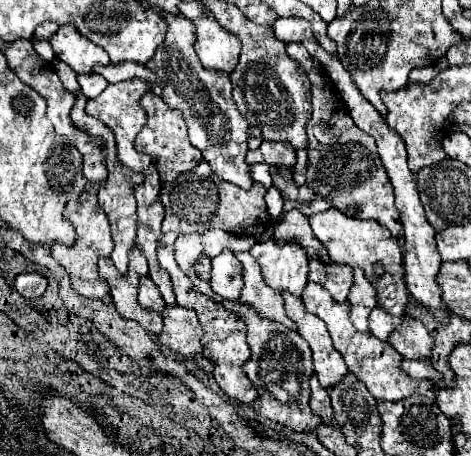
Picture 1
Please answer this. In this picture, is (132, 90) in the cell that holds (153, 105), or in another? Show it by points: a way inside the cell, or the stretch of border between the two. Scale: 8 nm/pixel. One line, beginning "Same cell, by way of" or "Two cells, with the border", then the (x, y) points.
Two cells, with the border (152, 91), (143, 94), (139, 100), (141, 108), (146, 112), (146, 124), (134, 141), (134, 147), (137, 149), (137, 152), (151, 157), (152, 163)

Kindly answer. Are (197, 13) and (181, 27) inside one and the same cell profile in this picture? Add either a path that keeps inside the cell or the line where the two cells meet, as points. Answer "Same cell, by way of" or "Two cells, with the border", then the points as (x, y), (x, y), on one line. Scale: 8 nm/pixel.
Two cells, with the border (180, 13), (191, 20), (192, 25), (195, 25), (196, 40), (194, 49), (203, 68), (230, 75)

